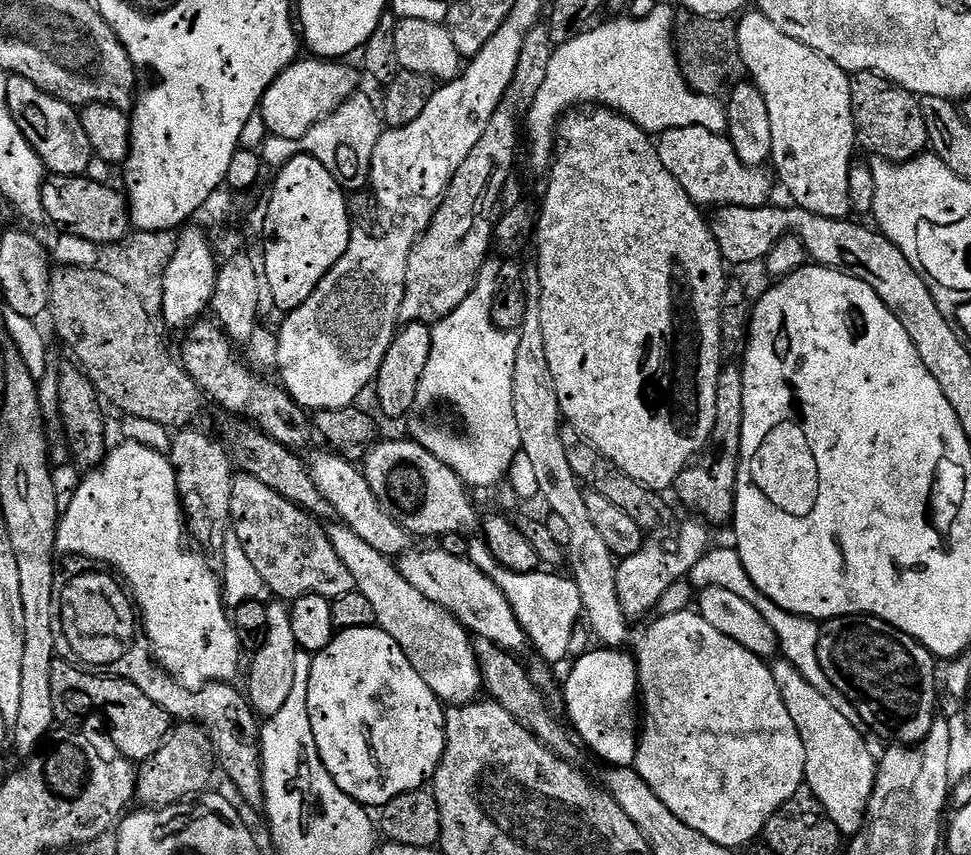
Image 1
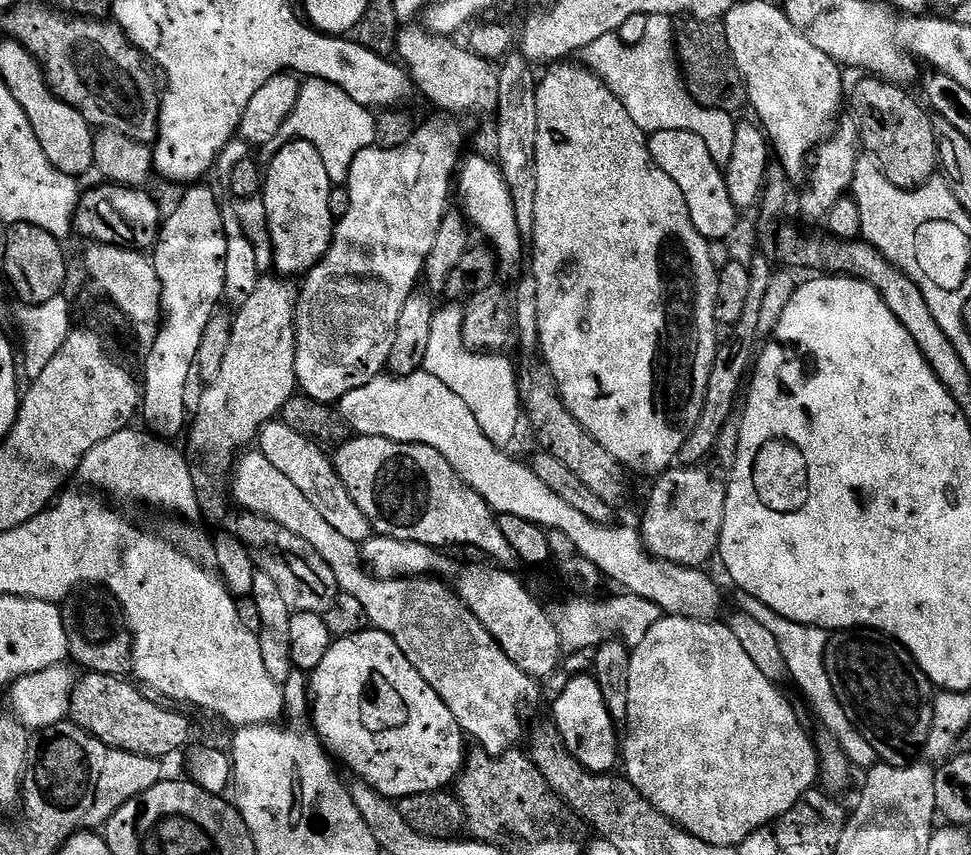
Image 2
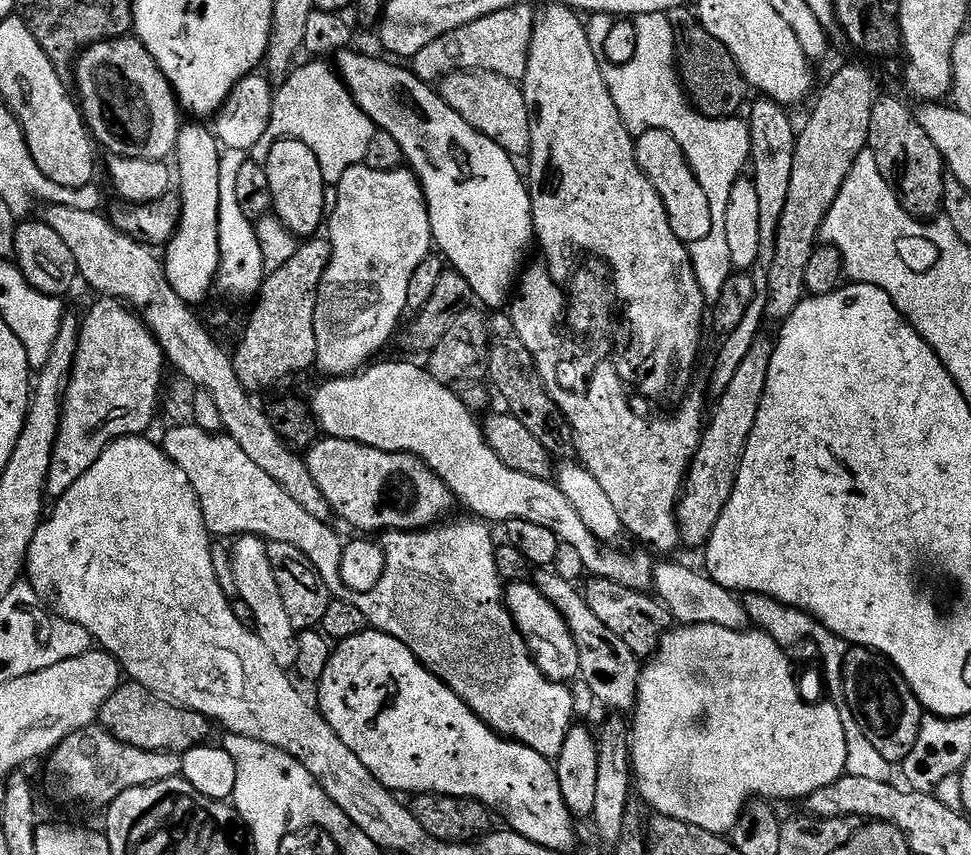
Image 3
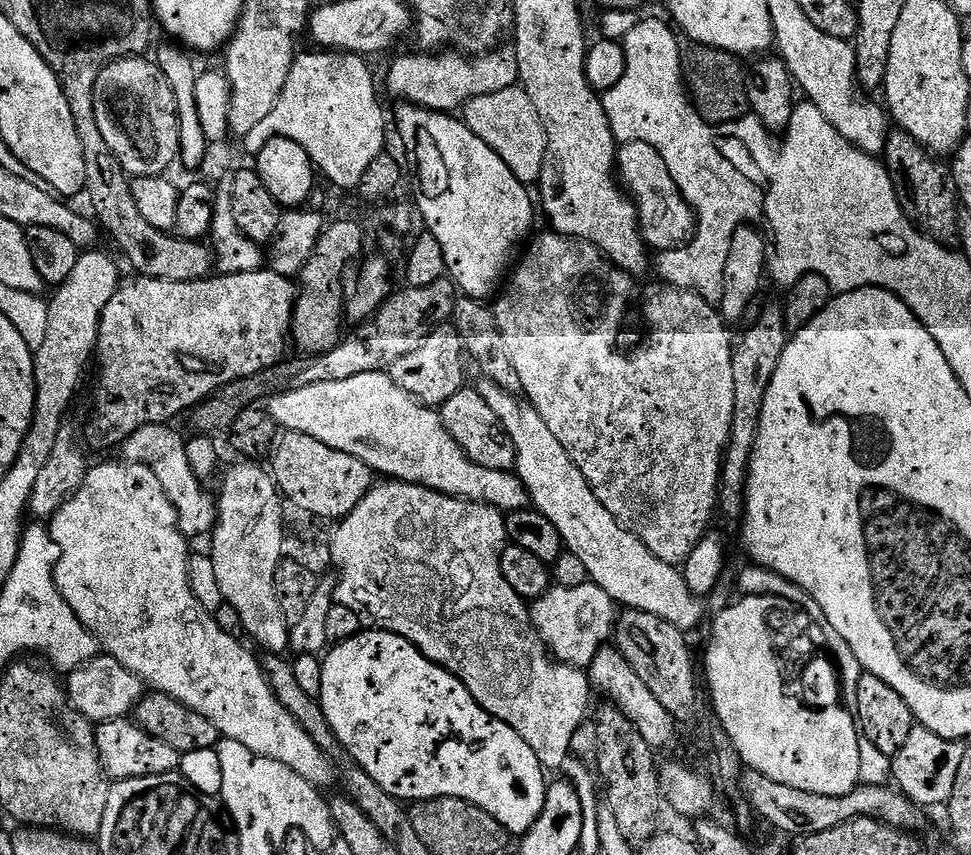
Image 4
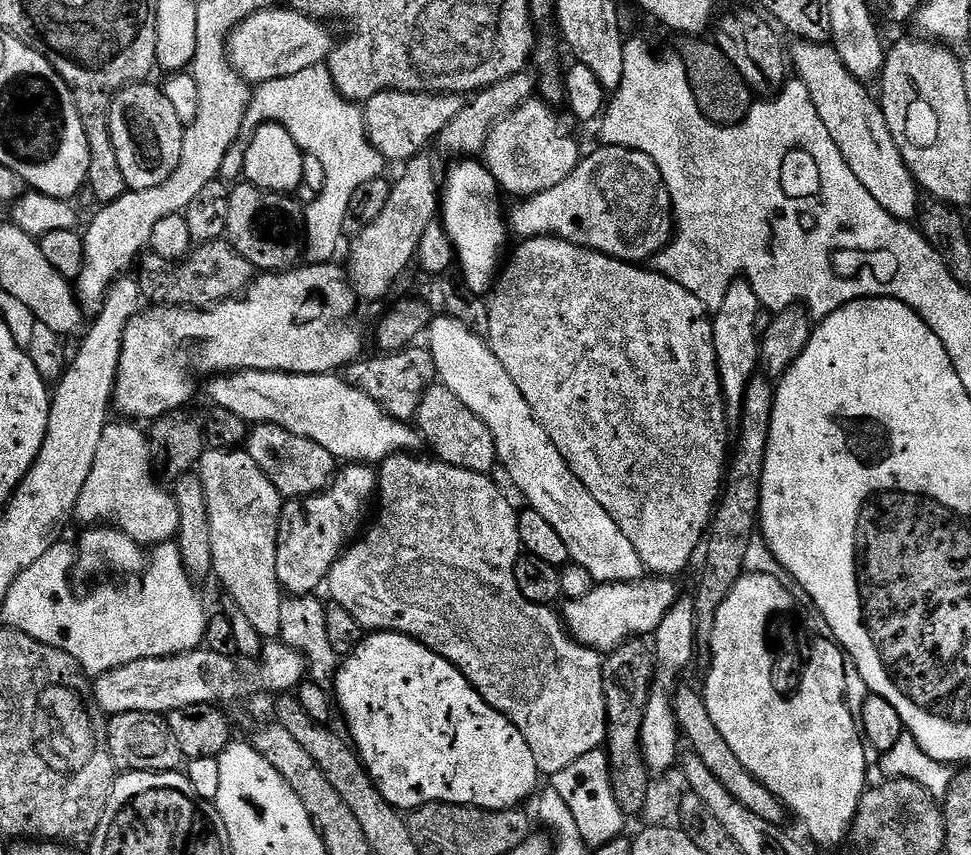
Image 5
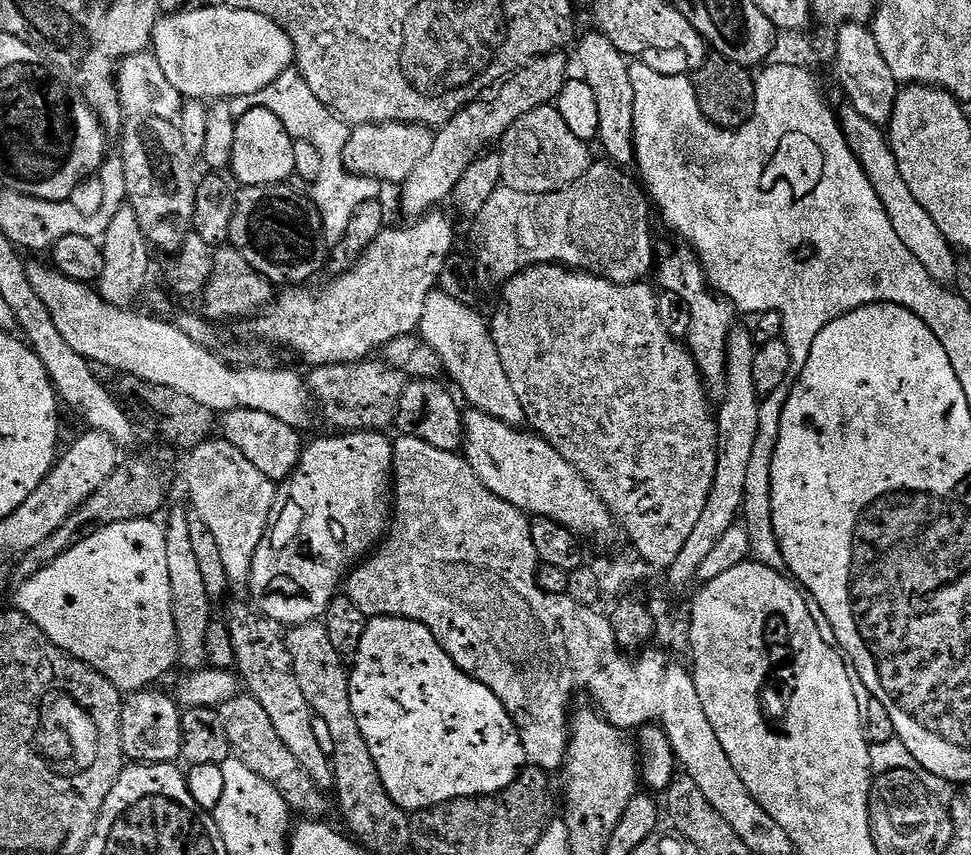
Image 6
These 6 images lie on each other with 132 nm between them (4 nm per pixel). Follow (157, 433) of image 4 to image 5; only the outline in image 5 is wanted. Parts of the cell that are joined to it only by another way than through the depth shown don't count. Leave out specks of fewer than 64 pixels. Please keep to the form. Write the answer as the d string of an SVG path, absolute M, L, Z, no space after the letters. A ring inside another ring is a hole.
M109 422L102 430L102 442L98 442L98 454L94 458L90 478L86 478L86 486L82 486L82 494L78 494L75 519L81 520L84 526L109 522L141 546L169 543L178 530L178 502L169 489L167 492L162 485L156 484L152 472L154 473L154 461L149 433L145 429L143 432L142 429L135 428L132 424Z

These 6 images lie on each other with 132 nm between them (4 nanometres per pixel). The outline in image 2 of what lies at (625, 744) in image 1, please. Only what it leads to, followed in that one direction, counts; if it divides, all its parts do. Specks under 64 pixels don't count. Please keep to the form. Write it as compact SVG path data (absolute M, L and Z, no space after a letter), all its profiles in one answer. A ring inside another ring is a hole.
M573 675L560 692L556 705L552 708L551 719L556 729L562 734L570 754L578 758L578 762L588 772L611 773L618 764L618 724L613 720L612 712L600 689L595 675Z

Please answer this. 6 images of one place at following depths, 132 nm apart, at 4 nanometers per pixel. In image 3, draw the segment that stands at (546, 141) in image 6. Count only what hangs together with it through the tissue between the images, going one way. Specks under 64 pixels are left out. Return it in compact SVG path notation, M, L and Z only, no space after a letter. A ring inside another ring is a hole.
M461 70L443 77L439 81L438 91L446 102L446 106L450 106L450 110L454 110L454 114L462 114L462 118L466 118L466 122L470 122L470 126L474 126L474 130L486 134L486 138L490 138L490 142L498 142L498 146L502 146L502 150L506 150L509 156L524 158L531 153L532 114L526 106L523 87L517 81L502 78L493 72L465 72Z

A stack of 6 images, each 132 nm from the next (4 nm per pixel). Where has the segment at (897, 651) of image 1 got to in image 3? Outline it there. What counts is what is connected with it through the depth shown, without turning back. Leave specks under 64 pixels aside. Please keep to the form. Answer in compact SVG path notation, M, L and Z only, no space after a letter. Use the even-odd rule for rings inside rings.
M852 646L847 649L843 670L844 692L862 733L886 761L903 765L918 742L918 730L926 715L906 678L888 659L870 648Z

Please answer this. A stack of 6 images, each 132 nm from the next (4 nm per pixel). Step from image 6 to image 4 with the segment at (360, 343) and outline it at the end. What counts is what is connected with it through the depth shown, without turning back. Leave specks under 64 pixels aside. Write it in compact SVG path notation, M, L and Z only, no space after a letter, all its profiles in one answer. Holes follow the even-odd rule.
M261 267L256 272L232 274L226 273L212 274L202 280L191 280L190 282L174 282L173 280L163 280L162 278L150 278L132 274L117 288L114 298L110 298L110 303L106 305L106 310L102 310L102 322L98 330L98 342L96 343L95 363L100 363L100 373L96 376L96 393L92 396L92 417L88 420L82 436L87 447L96 452L104 452L107 448L123 445L124 441L130 438L142 426L151 424L168 424L172 422L179 412L187 413L196 407L202 400L207 400L213 392L219 390L235 380L246 378L250 374L258 374L264 368L269 368L285 359L284 347L289 347L292 335L292 317L296 315L296 298L298 288L289 277Z

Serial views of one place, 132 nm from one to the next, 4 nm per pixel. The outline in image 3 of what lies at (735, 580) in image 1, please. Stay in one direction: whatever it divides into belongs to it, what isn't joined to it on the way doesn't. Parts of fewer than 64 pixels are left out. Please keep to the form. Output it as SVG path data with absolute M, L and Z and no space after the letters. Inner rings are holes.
M747 593L742 598L743 608L747 612L749 621L761 631L767 633L768 636L774 638L778 644L783 648L791 648L806 638L810 637L816 644L819 652L822 654L823 671L825 675L825 683L828 689L828 696L838 710L838 714L842 717L842 726L846 735L846 774L854 778L871 779L877 782L893 781L892 772L894 772L894 765L886 761L871 745L870 740L862 733L862 728L859 726L857 719L853 716L853 711L848 707L846 696L844 692L843 670L845 654L848 649L847 641L841 639L840 636L834 635L829 628L825 627L815 617L809 615L807 612L801 611L799 608L787 607L785 604L779 603L776 599L760 593Z

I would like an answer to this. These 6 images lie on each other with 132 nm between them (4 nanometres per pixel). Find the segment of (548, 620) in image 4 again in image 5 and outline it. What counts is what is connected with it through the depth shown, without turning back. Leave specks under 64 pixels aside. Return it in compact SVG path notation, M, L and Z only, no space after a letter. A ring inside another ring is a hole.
M641 578L629 584L602 584L581 600L567 601L562 608L565 629L573 640L594 648L601 654L613 652L619 644L633 638L644 638L655 633L657 626L666 618L678 598L677 581L672 578Z

